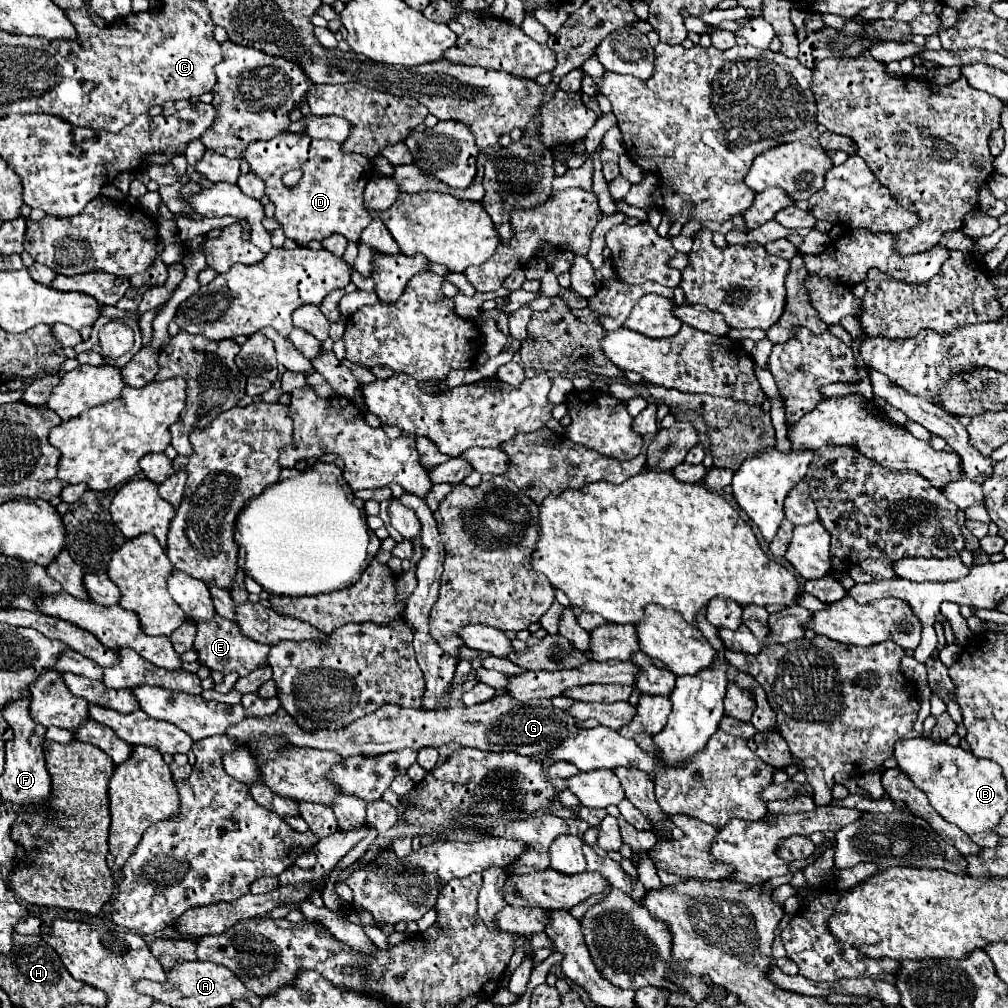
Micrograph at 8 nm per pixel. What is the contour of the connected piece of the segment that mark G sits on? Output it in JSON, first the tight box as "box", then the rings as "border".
{"box":[226,692,576,758],"border":[[[498,692],[488,702],[476,704],[476,706],[450,706],[446,710],[412,710],[402,708],[394,704],[384,704],[376,712],[354,720],[346,728],[316,728],[314,732],[306,732],[294,724],[294,718],[280,708],[272,716],[256,718],[246,716],[240,724],[234,724],[230,732],[226,732],[228,740],[246,744],[252,738],[258,738],[262,734],[268,734],[272,738],[284,738],[292,746],[306,746],[306,748],[318,748],[318,750],[332,750],[338,752],[342,758],[364,754],[364,756],[376,756],[386,752],[396,752],[402,748],[420,750],[424,746],[440,748],[444,744],[460,744],[470,746],[486,752],[518,752],[522,756],[532,758],[544,758],[544,754],[550,750],[550,746],[556,746],[562,736],[576,732],[576,722],[572,716],[568,716],[564,710],[556,710],[554,706],[544,706],[538,702],[518,702],[506,692]]]}

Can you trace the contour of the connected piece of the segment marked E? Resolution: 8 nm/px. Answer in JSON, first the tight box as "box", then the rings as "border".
{"box":[194,614,270,676],"border":[[[216,614],[214,620],[210,620],[210,622],[198,622],[196,630],[198,630],[198,634],[194,640],[194,652],[198,654],[198,662],[208,666],[210,670],[216,670],[222,674],[236,672],[238,676],[248,676],[252,670],[268,664],[266,656],[270,652],[270,646],[258,644],[258,642],[242,636],[238,626],[232,620],[226,620]]]}

